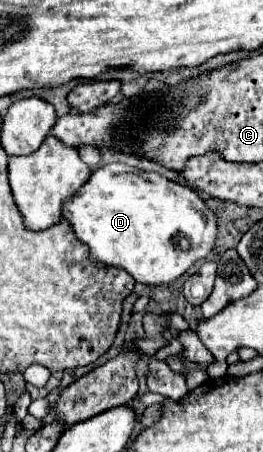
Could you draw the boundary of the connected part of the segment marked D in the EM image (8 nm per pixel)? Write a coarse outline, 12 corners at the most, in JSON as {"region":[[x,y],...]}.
{"region":[[121,162],[63,202],[95,260],[167,284],[211,252],[193,188]]}

